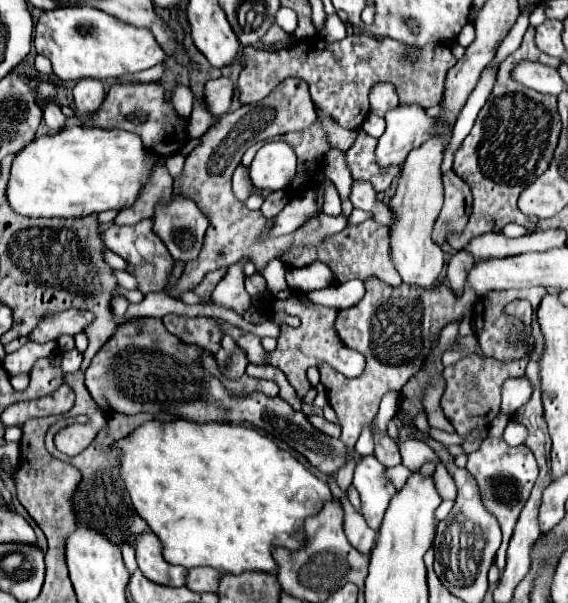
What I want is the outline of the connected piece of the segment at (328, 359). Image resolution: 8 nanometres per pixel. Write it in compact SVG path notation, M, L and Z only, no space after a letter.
M293 293L293 297L287 299L287 301L273 299L269 307L281 307L289 315L299 317L299 321L301 321L299 327L281 325L281 333L277 337L277 347L273 352L268 353L267 361L265 361L267 365L287 365L287 379L289 379L301 400L307 391L311 389L311 383L307 381L305 373L313 365L335 363L335 369L339 373L347 375L347 377L357 377L365 369L365 357L341 343L341 339L339 339L339 335L335 331L335 317L337 317L335 309L315 305L315 303L307 301L303 293Z

